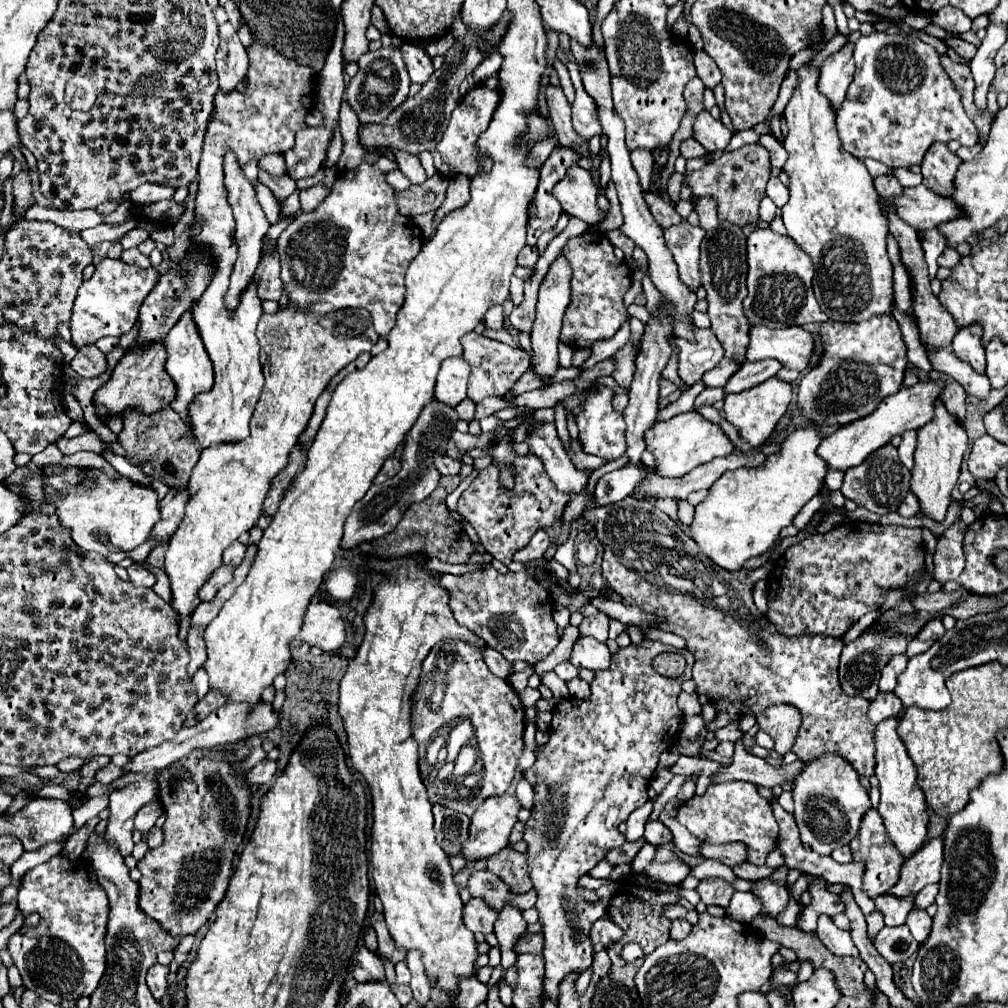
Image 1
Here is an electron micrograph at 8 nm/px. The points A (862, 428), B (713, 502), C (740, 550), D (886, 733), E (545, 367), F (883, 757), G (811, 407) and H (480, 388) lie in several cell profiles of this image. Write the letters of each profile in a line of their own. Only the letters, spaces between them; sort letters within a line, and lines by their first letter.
A
B C
D F
E
G
H

